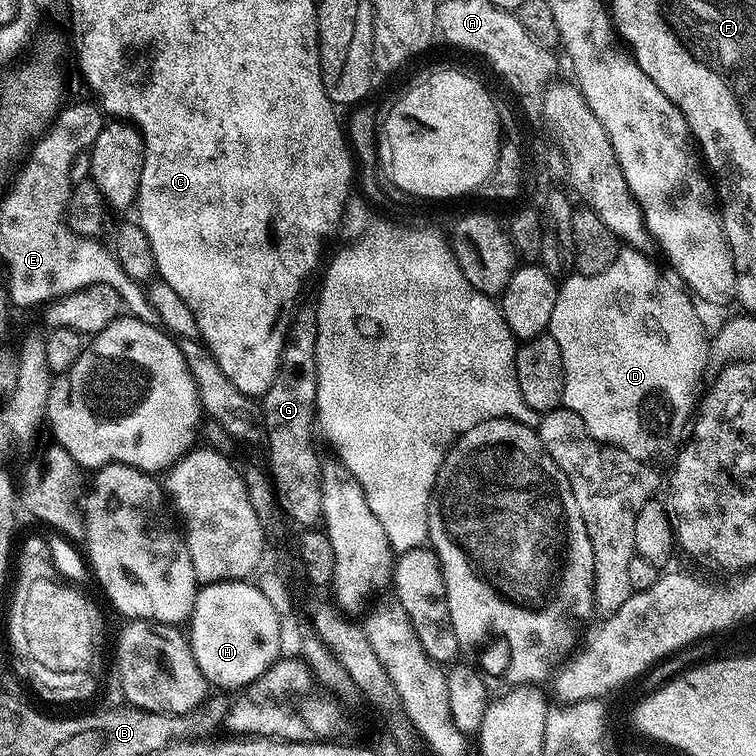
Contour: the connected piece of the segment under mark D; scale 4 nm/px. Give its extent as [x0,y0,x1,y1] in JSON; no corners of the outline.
[547,247,710,462]

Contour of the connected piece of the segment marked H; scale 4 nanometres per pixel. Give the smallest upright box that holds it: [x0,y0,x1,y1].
[190,580,282,690]

